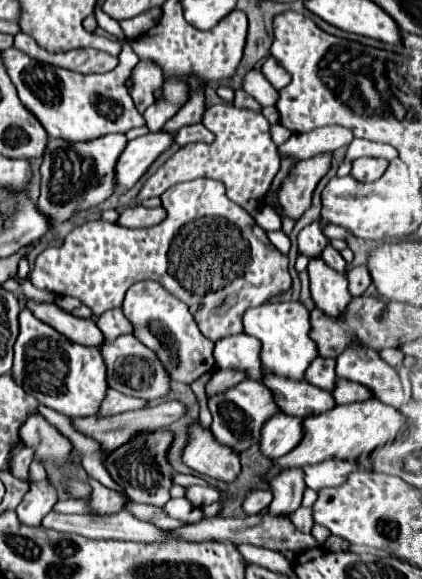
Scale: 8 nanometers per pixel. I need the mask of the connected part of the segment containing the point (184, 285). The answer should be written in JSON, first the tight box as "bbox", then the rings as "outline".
{"bbox":[28,180,292,342],"outline":[[[190,180],[190,182],[180,182],[180,184],[174,184],[172,188],[168,188],[168,190],[160,196],[160,200],[162,200],[162,208],[166,210],[166,218],[164,218],[158,226],[150,226],[150,228],[124,228],[124,226],[120,226],[120,224],[110,224],[110,222],[104,222],[104,220],[90,220],[90,222],[82,224],[82,226],[76,226],[76,228],[64,238],[64,244],[62,244],[62,246],[58,246],[58,248],[46,248],[46,250],[42,250],[42,252],[38,254],[38,258],[34,260],[34,268],[32,268],[30,274],[28,274],[28,280],[30,280],[36,288],[40,288],[40,290],[50,290],[50,292],[54,292],[54,294],[68,294],[68,296],[78,298],[80,302],[84,302],[84,304],[94,312],[94,316],[100,316],[100,314],[104,314],[106,310],[112,310],[112,308],[120,308],[122,302],[124,302],[124,294],[126,294],[126,290],[128,290],[132,284],[136,284],[136,282],[140,282],[140,280],[156,280],[156,282],[160,282],[170,294],[178,296],[178,300],[182,300],[182,302],[188,304],[188,308],[190,308],[192,316],[196,318],[196,324],[200,326],[202,334],[204,334],[208,340],[212,340],[212,342],[216,342],[216,340],[220,340],[220,338],[226,338],[226,336],[232,336],[232,334],[240,334],[240,332],[242,332],[242,314],[244,314],[246,308],[250,308],[250,306],[260,306],[260,304],[268,302],[270,298],[274,298],[274,296],[286,292],[286,290],[292,286],[292,278],[290,278],[290,274],[288,274],[288,258],[286,258],[284,254],[280,254],[280,252],[272,246],[272,242],[268,240],[266,232],[252,220],[252,216],[250,216],[248,212],[244,212],[244,208],[240,208],[238,204],[232,204],[232,202],[224,196],[224,186],[222,186],[220,182],[216,182],[216,180]]]}

